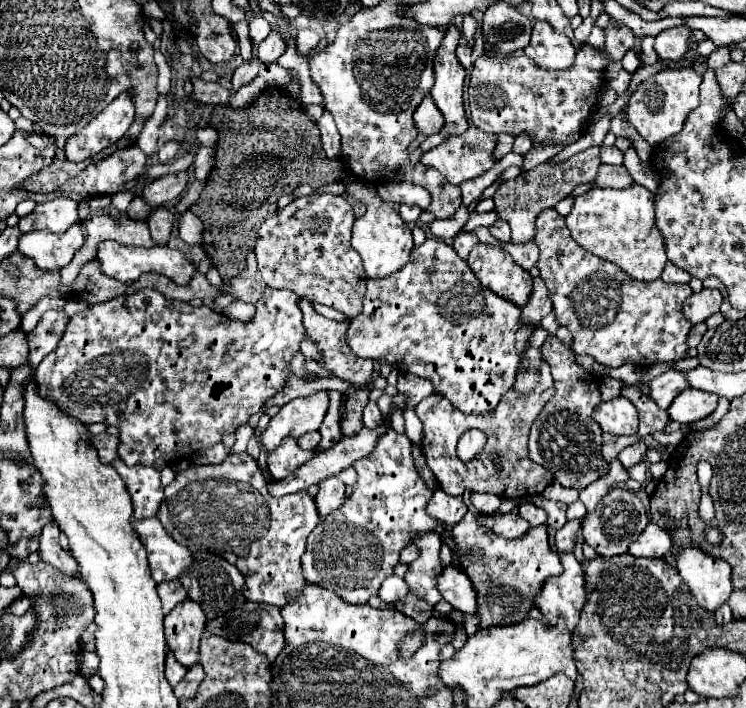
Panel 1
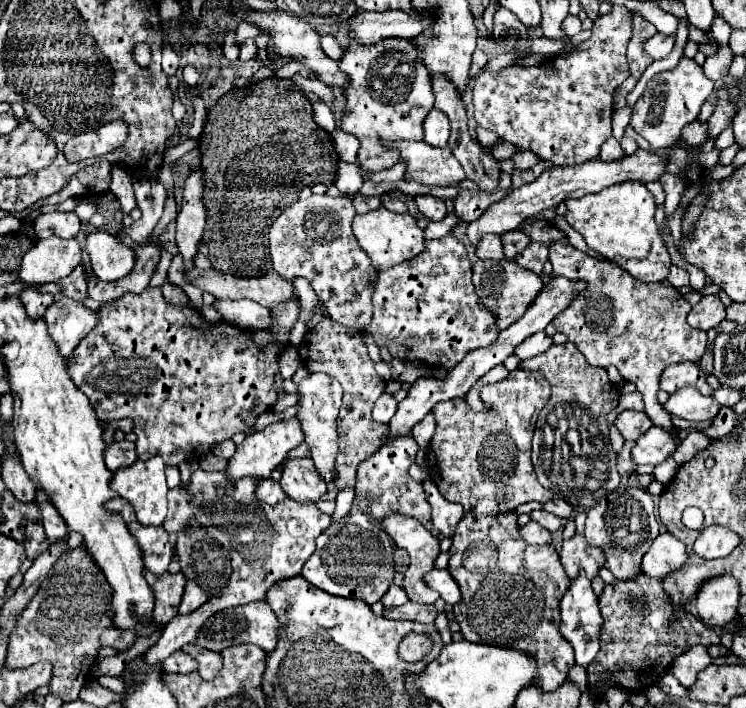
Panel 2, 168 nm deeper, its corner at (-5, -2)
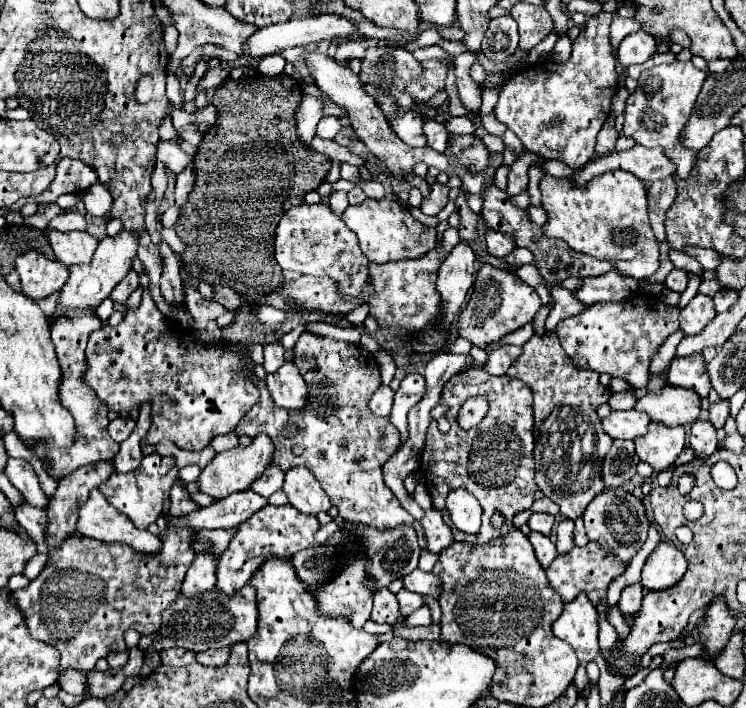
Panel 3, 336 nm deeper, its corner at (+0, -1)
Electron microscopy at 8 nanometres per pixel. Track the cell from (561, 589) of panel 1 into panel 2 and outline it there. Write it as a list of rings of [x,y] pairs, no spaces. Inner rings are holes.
[[[580,571],[580,575],[570,583],[570,589],[566,591],[566,595],[560,601],[560,611],[562,611],[560,633],[572,643],[574,653],[576,653],[576,663],[582,665],[582,667],[588,667],[588,663],[592,663],[592,659],[596,657],[596,653],[600,649],[602,615],[600,615],[600,609],[598,609],[598,597],[594,595],[592,583],[584,575],[584,571]]]

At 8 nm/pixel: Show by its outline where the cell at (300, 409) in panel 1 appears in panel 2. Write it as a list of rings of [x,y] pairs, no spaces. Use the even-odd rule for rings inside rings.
[[[296,417],[292,419],[282,419],[282,421],[276,421],[272,425],[268,425],[266,429],[254,433],[254,435],[248,435],[244,439],[244,443],[240,443],[236,447],[236,453],[234,457],[228,461],[226,469],[224,469],[224,475],[228,481],[236,481],[236,479],[242,479],[242,477],[256,477],[256,479],[268,479],[270,473],[284,461],[286,453],[294,447],[298,447],[300,443],[304,441],[304,433],[300,429],[300,421]]]

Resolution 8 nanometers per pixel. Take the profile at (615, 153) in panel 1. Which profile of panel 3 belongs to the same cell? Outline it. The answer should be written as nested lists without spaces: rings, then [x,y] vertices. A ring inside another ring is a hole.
[[[607,118],[601,132],[597,134],[597,156],[607,156],[611,152],[615,152],[615,140],[619,138],[619,134],[613,128],[615,120]]]

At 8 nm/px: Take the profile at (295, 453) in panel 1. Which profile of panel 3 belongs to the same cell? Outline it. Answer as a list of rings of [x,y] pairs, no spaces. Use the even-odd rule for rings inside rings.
[[[293,466],[285,472],[283,492],[287,494],[289,504],[301,512],[317,514],[327,512],[331,508],[325,490],[305,466]]]

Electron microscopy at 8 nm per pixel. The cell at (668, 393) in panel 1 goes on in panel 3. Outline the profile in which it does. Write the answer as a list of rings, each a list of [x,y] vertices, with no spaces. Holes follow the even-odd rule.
[[[701,354],[673,358],[669,374],[667,374],[667,384],[689,388],[689,390],[697,392],[701,398],[705,398],[711,390],[711,384],[709,384],[709,376],[707,376]]]

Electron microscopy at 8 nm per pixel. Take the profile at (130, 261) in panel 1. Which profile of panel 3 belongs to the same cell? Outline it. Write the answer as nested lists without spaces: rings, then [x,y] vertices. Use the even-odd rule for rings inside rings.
[[[53,230],[45,232],[55,258],[67,266],[73,264],[89,264],[93,260],[95,254],[95,246],[97,246],[97,238],[91,236],[89,232],[81,230],[81,232],[67,232],[67,234],[57,234]]]

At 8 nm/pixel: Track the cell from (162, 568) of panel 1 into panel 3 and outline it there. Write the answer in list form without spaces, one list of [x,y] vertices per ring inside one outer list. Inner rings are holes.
[[[91,490],[89,500],[79,508],[77,530],[83,536],[101,542],[127,544],[141,554],[159,554],[161,538],[149,530],[139,530],[135,524],[121,514],[99,490]]]

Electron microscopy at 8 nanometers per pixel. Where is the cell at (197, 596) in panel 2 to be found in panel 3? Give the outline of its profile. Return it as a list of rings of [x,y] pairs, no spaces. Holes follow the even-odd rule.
[[[207,554],[203,558],[195,558],[185,574],[181,594],[187,598],[195,598],[209,592],[215,586],[215,570],[217,570],[217,562],[211,562]]]

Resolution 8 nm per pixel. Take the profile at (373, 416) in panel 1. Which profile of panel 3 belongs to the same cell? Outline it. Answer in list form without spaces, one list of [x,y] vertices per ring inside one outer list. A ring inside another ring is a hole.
[[[379,386],[379,390],[373,394],[369,408],[375,416],[387,416],[391,412],[391,402],[393,402],[393,390],[389,386]]]

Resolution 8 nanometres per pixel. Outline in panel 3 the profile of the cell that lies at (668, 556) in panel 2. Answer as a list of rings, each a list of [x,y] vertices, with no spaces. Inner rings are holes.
[[[661,540],[645,560],[641,584],[647,590],[665,590],[675,586],[687,570],[685,554],[671,542]]]

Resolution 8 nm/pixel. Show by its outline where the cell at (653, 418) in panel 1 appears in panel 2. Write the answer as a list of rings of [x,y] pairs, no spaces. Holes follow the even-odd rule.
[[[624,441],[624,447],[618,451],[618,463],[616,463],[616,469],[620,471],[620,475],[630,475],[636,471],[636,465],[632,463],[630,459],[630,451],[634,447],[634,441]]]

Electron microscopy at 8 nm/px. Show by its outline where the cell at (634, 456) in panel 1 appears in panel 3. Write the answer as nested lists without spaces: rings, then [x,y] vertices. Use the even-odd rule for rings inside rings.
[[[651,422],[649,432],[635,438],[635,454],[641,462],[647,462],[655,472],[669,468],[685,446],[683,426],[665,426],[661,422]]]

